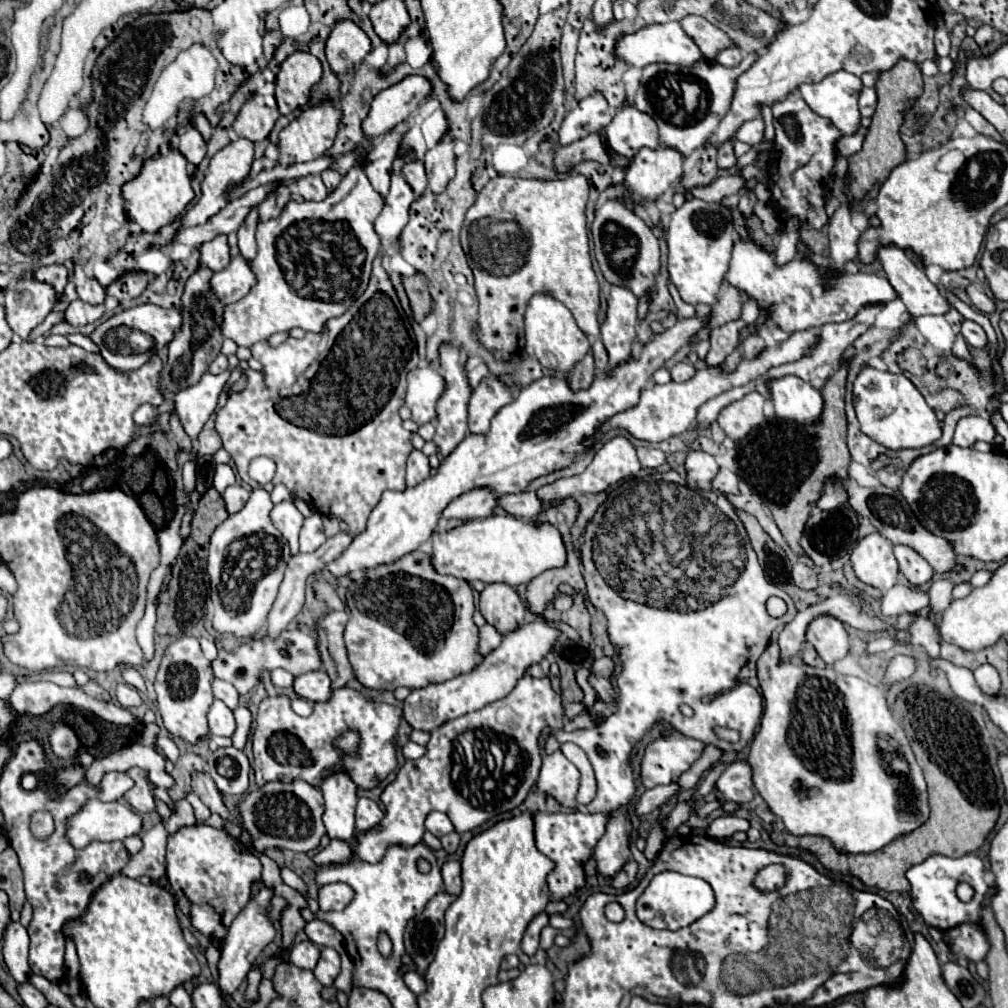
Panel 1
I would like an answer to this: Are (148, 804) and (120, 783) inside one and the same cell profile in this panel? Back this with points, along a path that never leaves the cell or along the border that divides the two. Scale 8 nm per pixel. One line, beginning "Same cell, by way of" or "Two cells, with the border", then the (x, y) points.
Two cells, with the border (123, 800), (124, 795), (134, 786), (134, 780), (132, 780), (132, 778), (130, 778), (130, 776), (128, 776), (127, 773)

